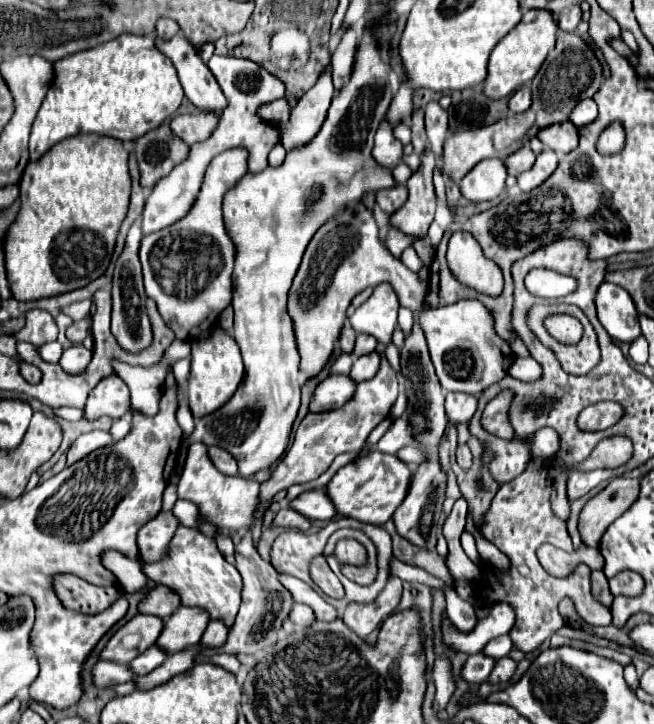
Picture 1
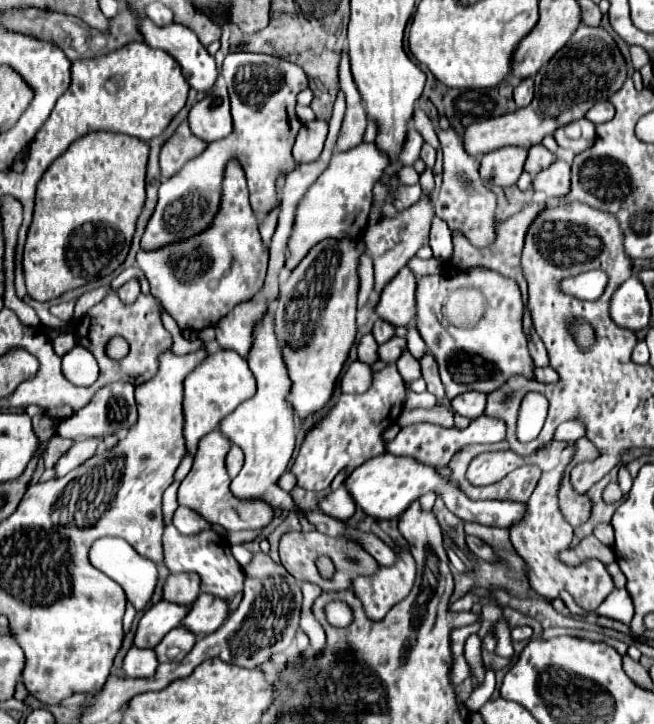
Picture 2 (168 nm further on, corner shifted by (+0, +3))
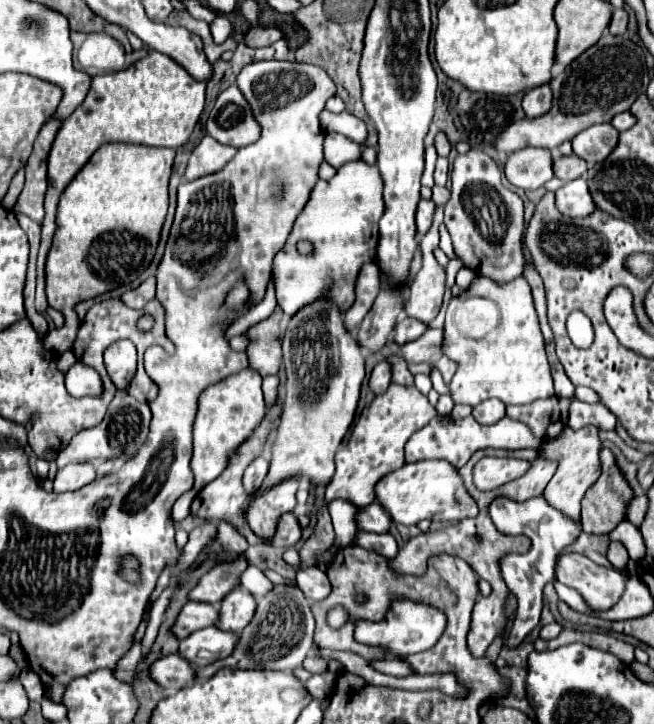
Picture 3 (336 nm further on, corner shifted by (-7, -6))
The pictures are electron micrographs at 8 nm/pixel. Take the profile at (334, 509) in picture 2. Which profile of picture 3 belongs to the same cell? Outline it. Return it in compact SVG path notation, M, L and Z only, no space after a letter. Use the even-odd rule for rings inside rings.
M372 503L368 507L362 507L356 511L356 527L362 531L372 531L372 533L386 533L390 527L390 517L388 513L378 505Z

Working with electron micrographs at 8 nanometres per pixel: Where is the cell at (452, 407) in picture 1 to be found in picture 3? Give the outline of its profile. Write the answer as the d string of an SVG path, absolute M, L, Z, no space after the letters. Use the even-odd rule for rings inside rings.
M486 399L480 405L472 407L472 415L482 425L494 425L506 415L506 405L498 399Z

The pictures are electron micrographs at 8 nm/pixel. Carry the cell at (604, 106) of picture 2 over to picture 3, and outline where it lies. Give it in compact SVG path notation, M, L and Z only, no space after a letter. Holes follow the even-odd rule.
M630 111L618 113L618 117L614 117L614 119L610 121L610 125L612 125L614 129L618 129L618 131L626 131L626 129L630 129L634 123L636 123L636 121L634 121L634 115L632 115Z

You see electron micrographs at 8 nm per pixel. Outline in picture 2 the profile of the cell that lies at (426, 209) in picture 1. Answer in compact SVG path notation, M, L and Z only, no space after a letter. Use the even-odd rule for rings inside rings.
M423 196L411 208L407 208L391 218L383 218L377 224L369 224L369 228L363 234L365 248L371 252L373 266L375 266L375 294L371 296L371 300L367 304L369 310L375 308L375 304L379 300L379 292L383 292L383 288L389 284L389 280L393 280L395 274L417 254L417 250L429 242L429 226L431 226L433 214L435 214L433 202L427 196Z

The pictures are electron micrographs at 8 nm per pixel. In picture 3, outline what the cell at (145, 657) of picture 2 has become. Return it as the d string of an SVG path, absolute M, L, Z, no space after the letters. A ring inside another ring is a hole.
M176 653L156 659L148 667L148 675L156 685L160 685L162 689L168 689L168 695L174 695L184 685L194 681L194 669L188 665L186 659L182 659Z

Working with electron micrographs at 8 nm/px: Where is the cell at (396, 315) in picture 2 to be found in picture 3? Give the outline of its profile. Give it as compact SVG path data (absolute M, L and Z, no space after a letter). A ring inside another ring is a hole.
M442 205L436 207L434 221L430 231L424 235L420 249L422 249L422 267L412 279L410 295L404 303L404 311L408 317L430 323L442 305L442 297L446 293L446 275L444 267L438 265L434 259L434 247L438 243L438 225L442 223Z

